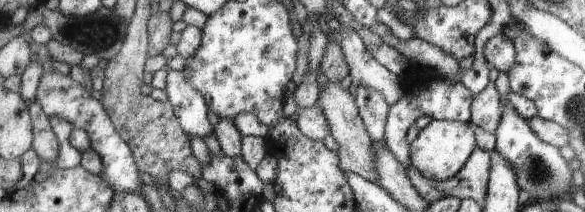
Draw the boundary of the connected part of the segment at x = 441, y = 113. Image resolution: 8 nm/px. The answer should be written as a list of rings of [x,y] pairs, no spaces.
[[[434,75],[432,81],[424,85],[405,90],[399,100],[389,107],[389,114],[385,123],[385,147],[406,169],[411,165],[409,143],[406,141],[406,131],[416,125],[416,120],[424,115],[433,115],[436,120],[450,120],[455,122],[468,122],[471,118],[471,101],[473,93],[466,89],[463,83],[449,82]]]

